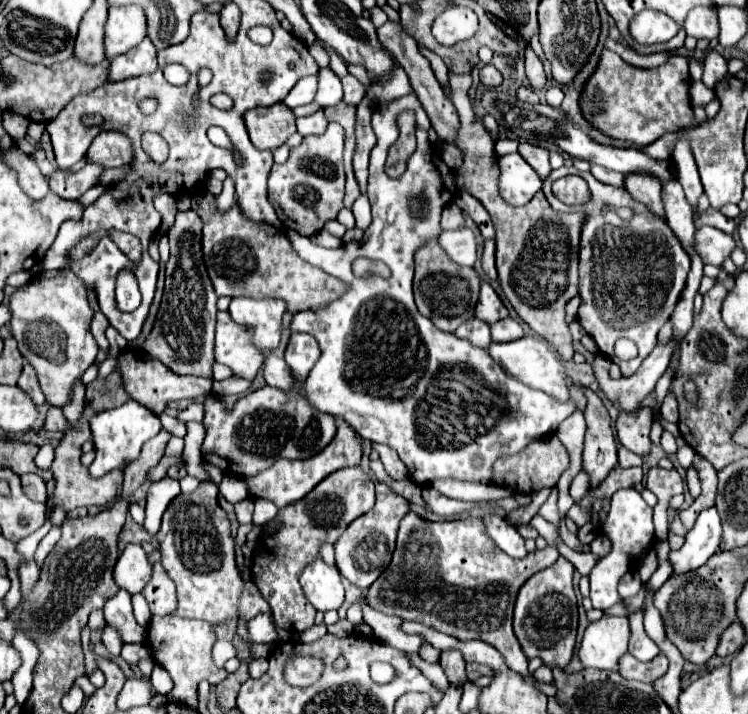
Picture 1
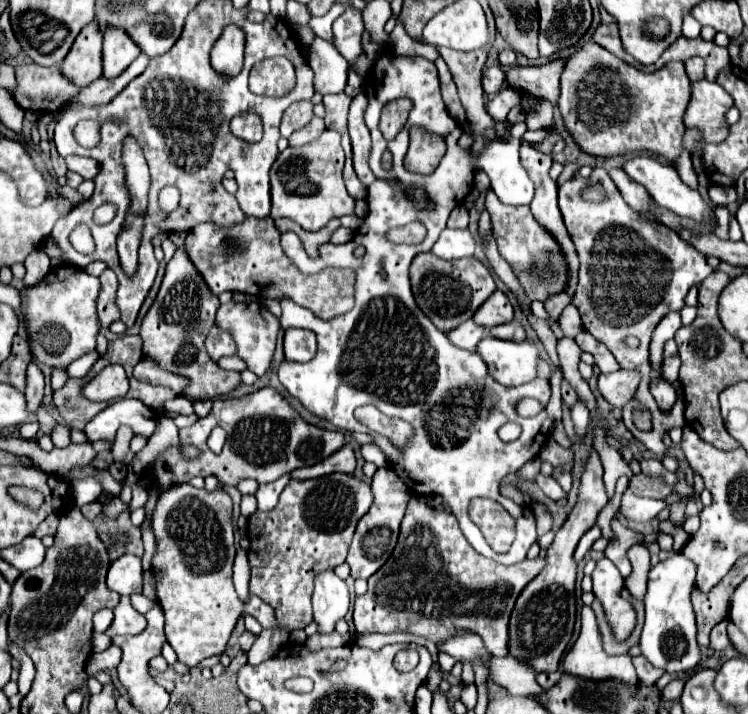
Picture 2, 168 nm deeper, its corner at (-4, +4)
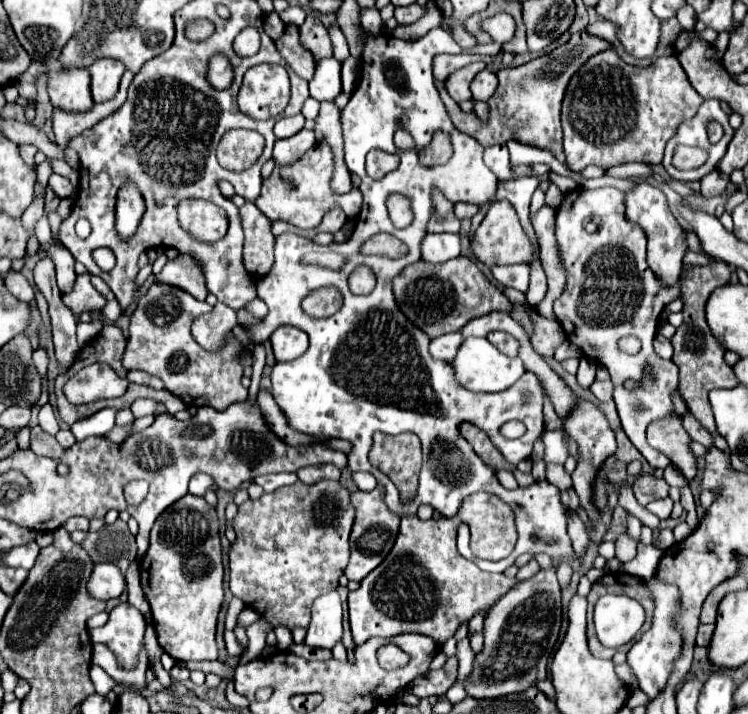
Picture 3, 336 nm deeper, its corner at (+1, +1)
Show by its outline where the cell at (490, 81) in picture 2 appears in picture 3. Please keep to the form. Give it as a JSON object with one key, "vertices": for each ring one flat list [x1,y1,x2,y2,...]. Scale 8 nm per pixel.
{"vertices":[[487,68,481,70,481,72,473,78,473,82,471,82,471,92,473,92,473,98,475,98,475,100,487,102,487,100,493,96,495,88,497,88,497,76,495,76,491,70,487,70]]}

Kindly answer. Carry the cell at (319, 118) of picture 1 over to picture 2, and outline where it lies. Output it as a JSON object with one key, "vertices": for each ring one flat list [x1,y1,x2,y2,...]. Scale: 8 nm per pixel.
{"vertices":[[314,115,312,119,310,119,310,123,308,123,306,127,302,127,300,131,292,133,288,141,290,141,290,145,298,147,298,145,304,145,304,143,314,141,322,131,324,131,324,121,322,121,320,117]]}

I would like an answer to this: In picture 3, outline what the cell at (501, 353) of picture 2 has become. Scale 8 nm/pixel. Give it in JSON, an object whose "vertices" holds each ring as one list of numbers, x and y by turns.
{"vertices":[[465,338,455,358,451,360,451,366,455,370,455,380,459,382,459,386,471,392,501,392,525,372,523,362,519,362,519,358,499,354,499,350,495,350,495,346,487,342,487,338]]}

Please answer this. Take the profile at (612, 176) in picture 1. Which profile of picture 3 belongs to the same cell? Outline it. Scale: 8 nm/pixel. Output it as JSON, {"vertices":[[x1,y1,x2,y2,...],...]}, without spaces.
{"vertices":[[639,184,633,192,629,192,625,196,625,204,627,204,627,218,631,218,633,222,637,222,639,226,643,226,643,230,647,232,647,264,653,270,653,274,657,276,657,280,663,286,673,286,679,280,679,268,683,266,683,254,687,250,687,242,683,236,683,228,677,224,677,220,673,218,671,210,669,210,669,202,665,198,663,192,659,192,659,188,651,186,651,184]]}

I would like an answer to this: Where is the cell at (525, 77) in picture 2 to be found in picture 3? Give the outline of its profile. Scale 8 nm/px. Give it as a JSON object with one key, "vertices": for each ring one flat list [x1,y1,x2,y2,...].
{"vertices":[[587,30,575,32,571,40,559,48,555,48,549,54,543,54,541,58,535,58,523,66,517,68,503,68,497,72,499,76,499,86,495,94,489,98,489,116,487,120,481,120,474,112,461,112,457,102,449,98,447,90,443,84,437,82,437,88,441,92,441,100,447,106,449,118,453,126,463,132,473,136,483,148,495,146,495,144,507,144,509,140,549,150,559,162,565,162,563,156,563,134,561,134,561,100,567,90,567,84,571,80,571,74,575,74,591,56,611,48,611,44,599,36,589,34]]}

